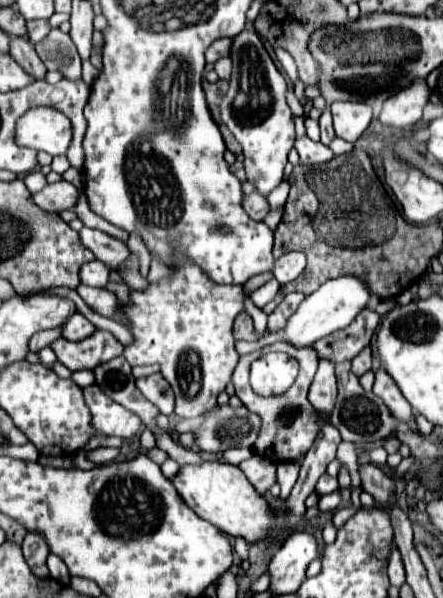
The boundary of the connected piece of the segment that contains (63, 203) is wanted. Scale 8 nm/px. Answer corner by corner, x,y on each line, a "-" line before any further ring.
58,181
52,185
46,185
42,191
34,193
34,203
44,211
60,213
64,209
74,209
78,201
78,189
68,181

